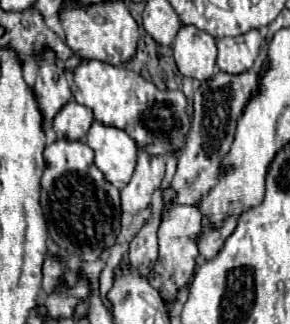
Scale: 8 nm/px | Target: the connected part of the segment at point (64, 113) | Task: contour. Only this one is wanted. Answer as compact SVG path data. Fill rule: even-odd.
M71 99L55 115L53 129L57 135L63 135L67 139L85 139L87 127L91 127L91 123L93 123L93 111Z

